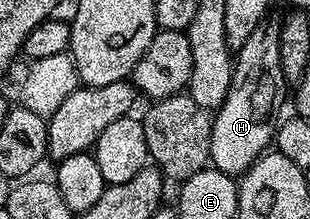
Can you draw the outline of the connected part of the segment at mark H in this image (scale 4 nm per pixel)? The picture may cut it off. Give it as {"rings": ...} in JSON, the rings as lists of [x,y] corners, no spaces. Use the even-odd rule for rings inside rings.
{"rings":[[[266,20],[247,36],[247,44],[236,51],[231,88],[223,104],[212,115],[209,153],[212,169],[234,176],[244,175],[274,145],[282,117],[281,89],[286,86],[281,67],[281,22]]]}

